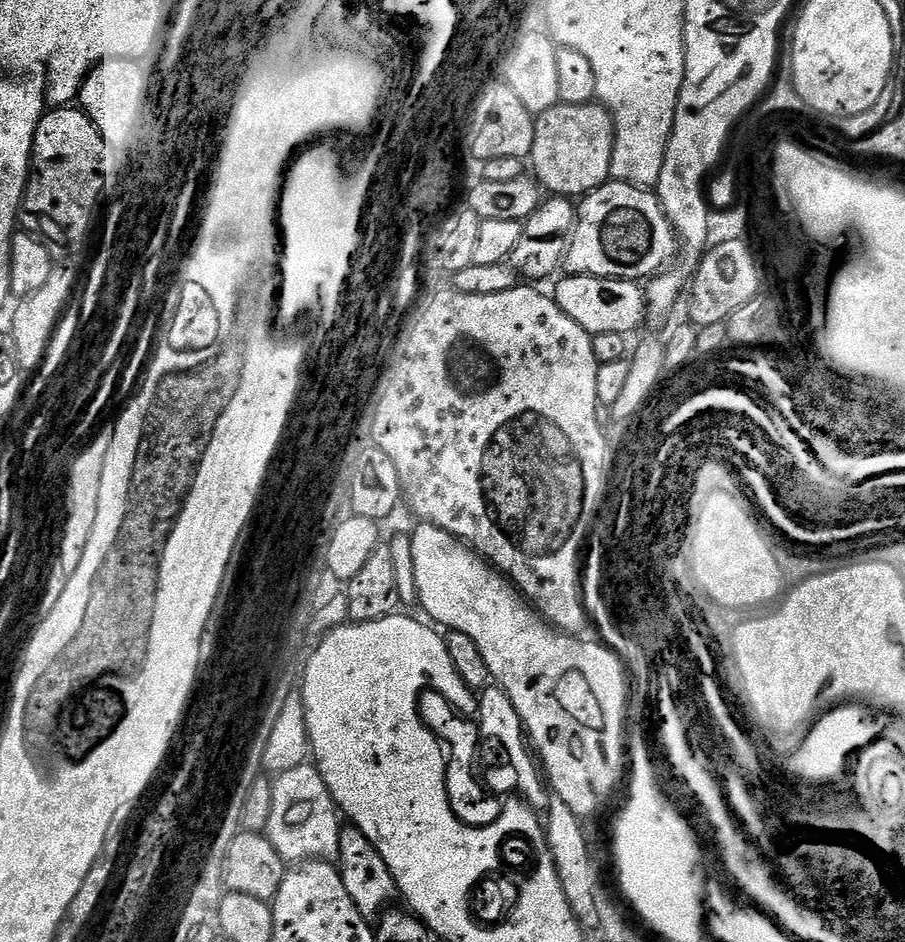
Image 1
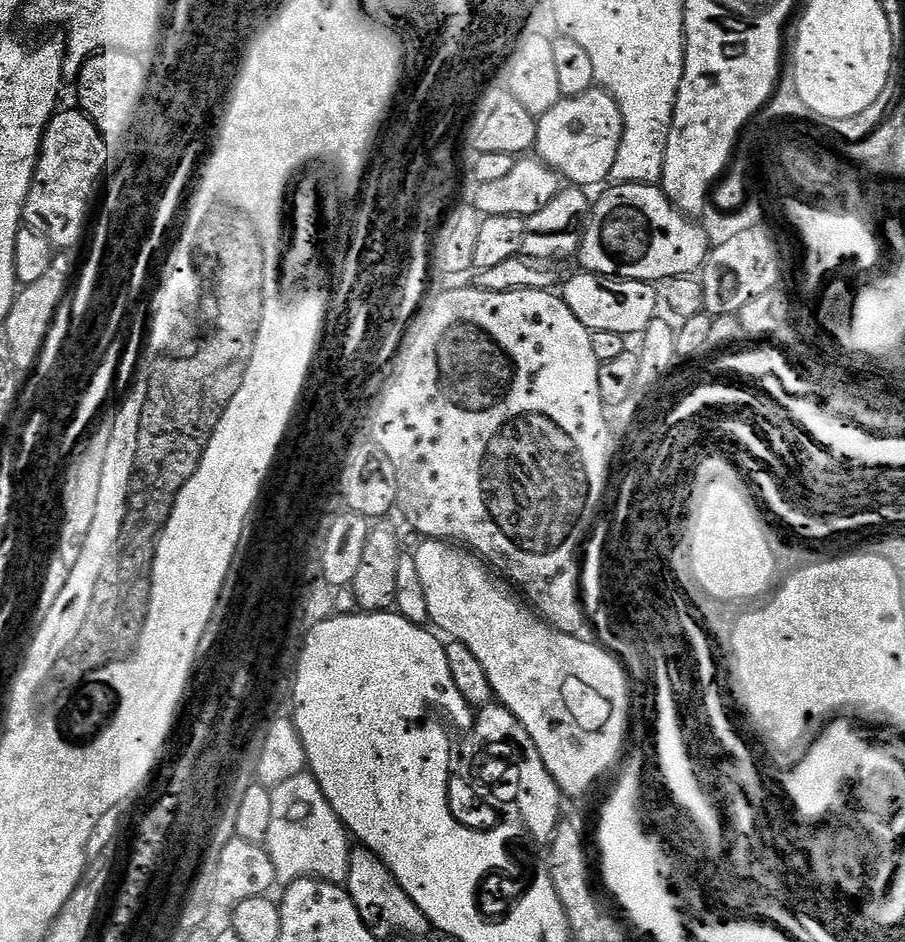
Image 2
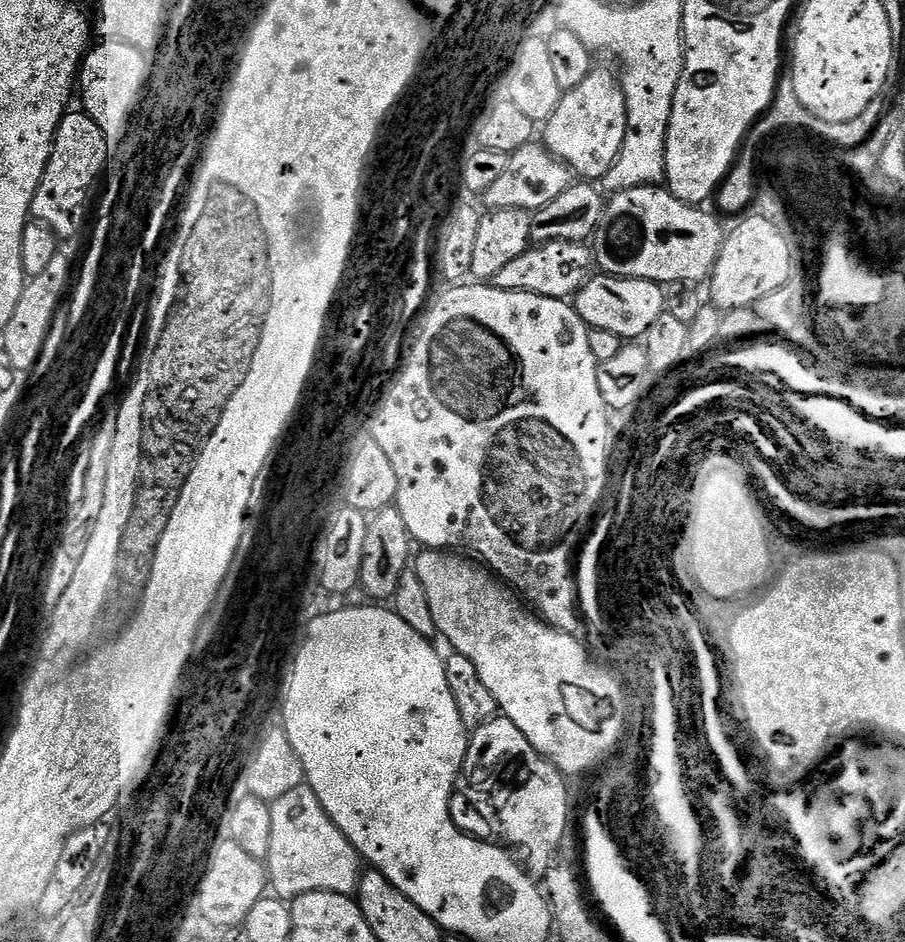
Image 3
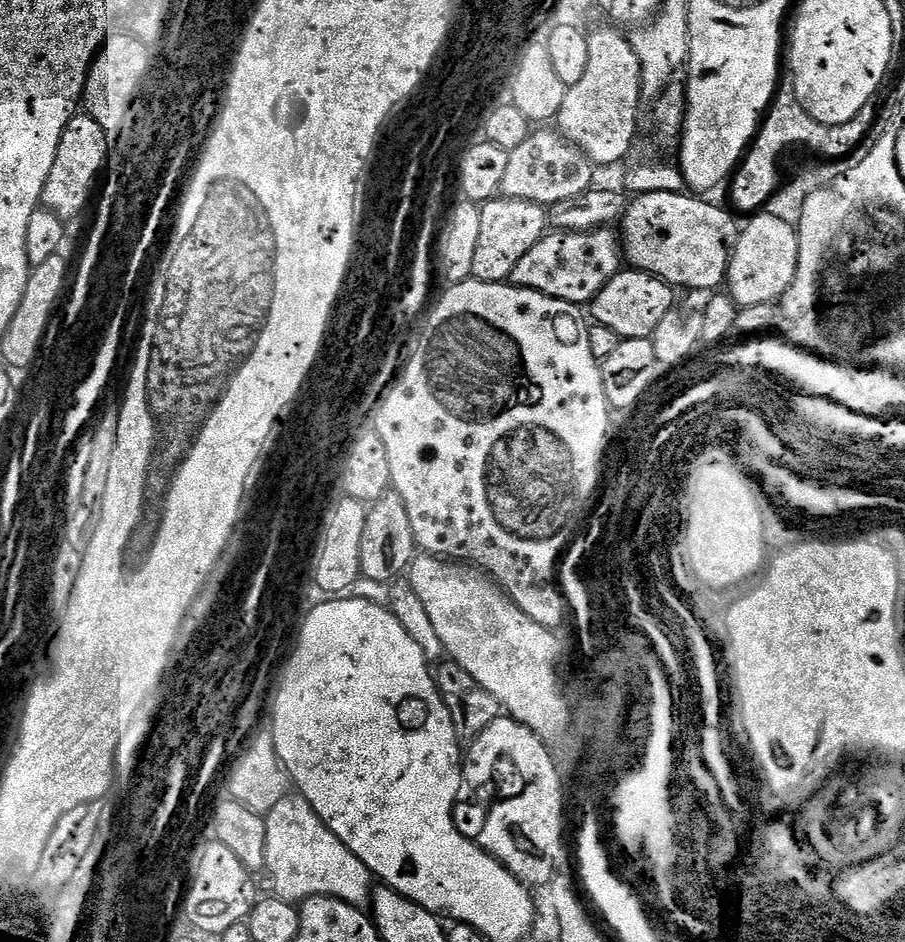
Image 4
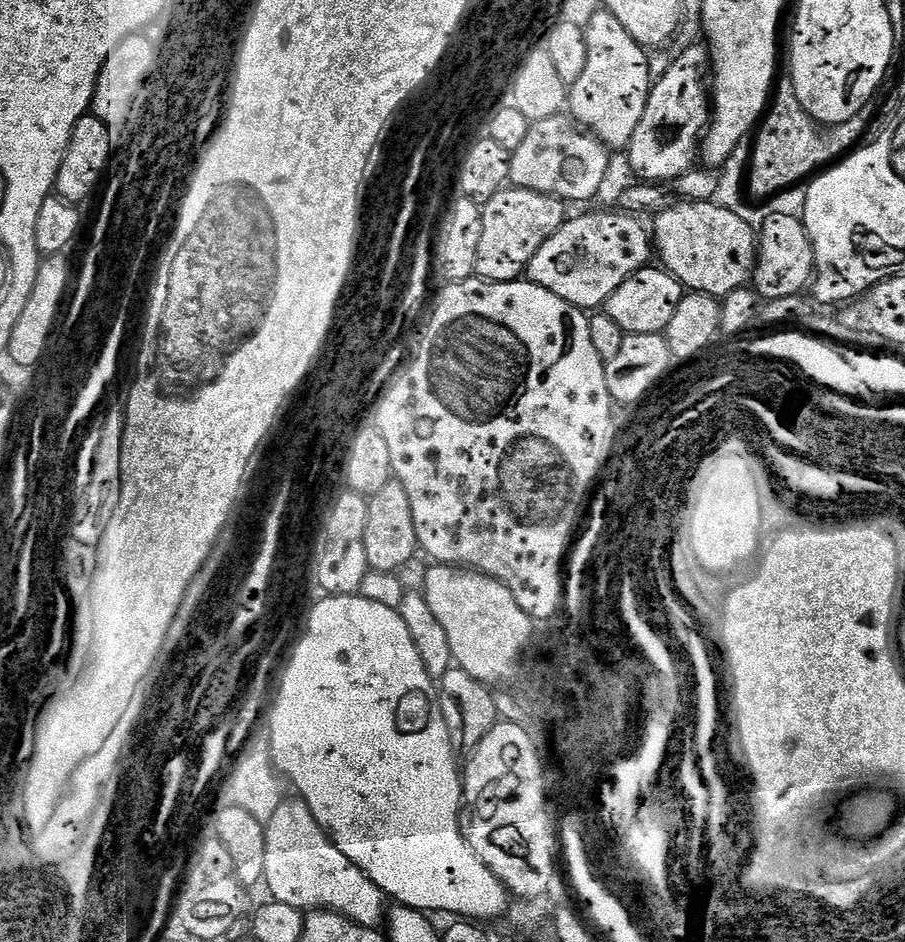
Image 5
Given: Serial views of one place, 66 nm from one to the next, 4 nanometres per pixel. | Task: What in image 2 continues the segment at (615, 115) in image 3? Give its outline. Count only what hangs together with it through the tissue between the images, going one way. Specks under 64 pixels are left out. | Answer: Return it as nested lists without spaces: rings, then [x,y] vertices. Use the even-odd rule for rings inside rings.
[[[594,86],[586,94],[561,98],[557,104],[550,106],[550,110],[546,110],[546,114],[538,117],[534,152],[561,181],[591,190],[595,184],[603,185],[611,177],[623,129],[618,102],[614,102],[609,92]]]

